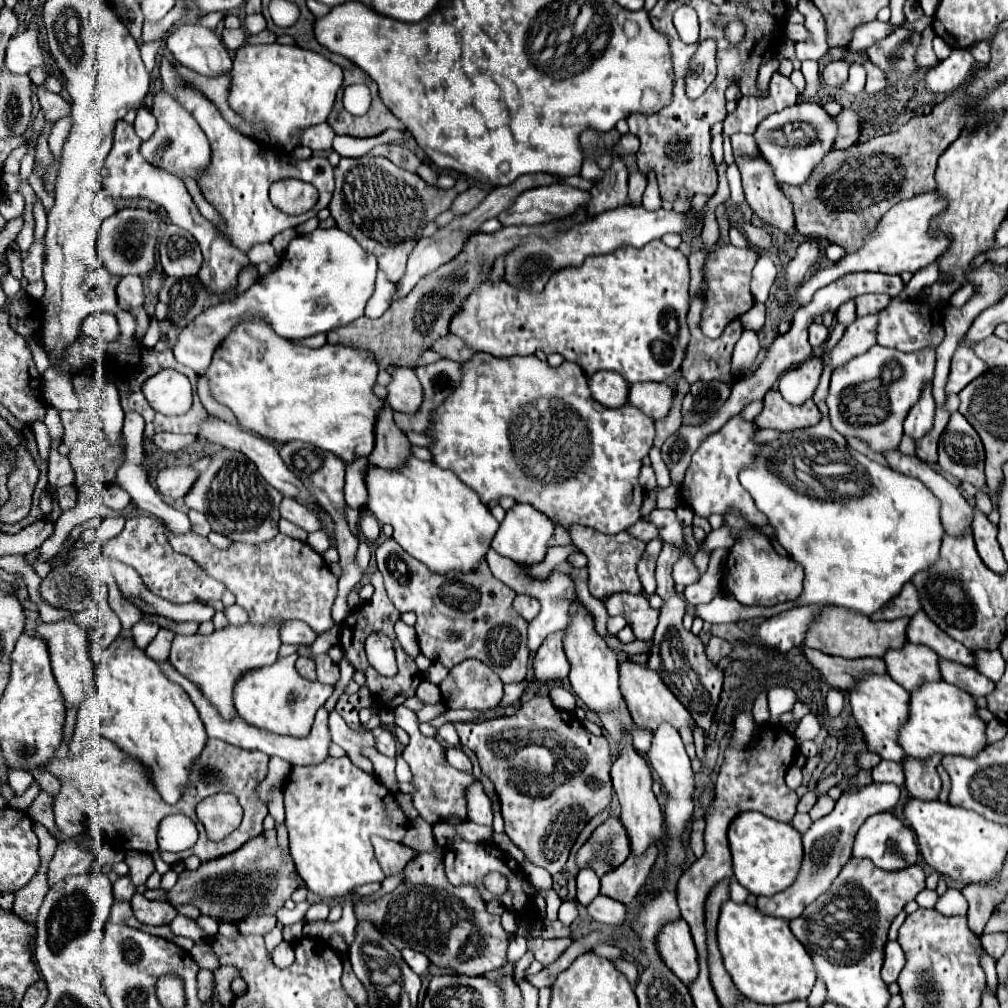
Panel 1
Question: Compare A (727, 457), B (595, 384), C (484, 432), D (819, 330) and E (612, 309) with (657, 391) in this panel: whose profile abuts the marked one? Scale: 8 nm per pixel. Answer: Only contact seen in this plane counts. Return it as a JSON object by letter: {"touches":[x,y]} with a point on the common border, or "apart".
{"A":"apart","B":{"touches":[628,394]},"C":{"touches":[642,411]},"D":"apart","E":{"touches":[647,381]}}

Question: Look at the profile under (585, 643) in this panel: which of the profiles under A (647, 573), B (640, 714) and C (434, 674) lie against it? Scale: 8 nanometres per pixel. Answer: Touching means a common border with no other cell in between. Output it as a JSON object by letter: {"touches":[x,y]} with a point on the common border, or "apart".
{"A":"apart","B":{"touches":[619,679]},"C":"apart"}

